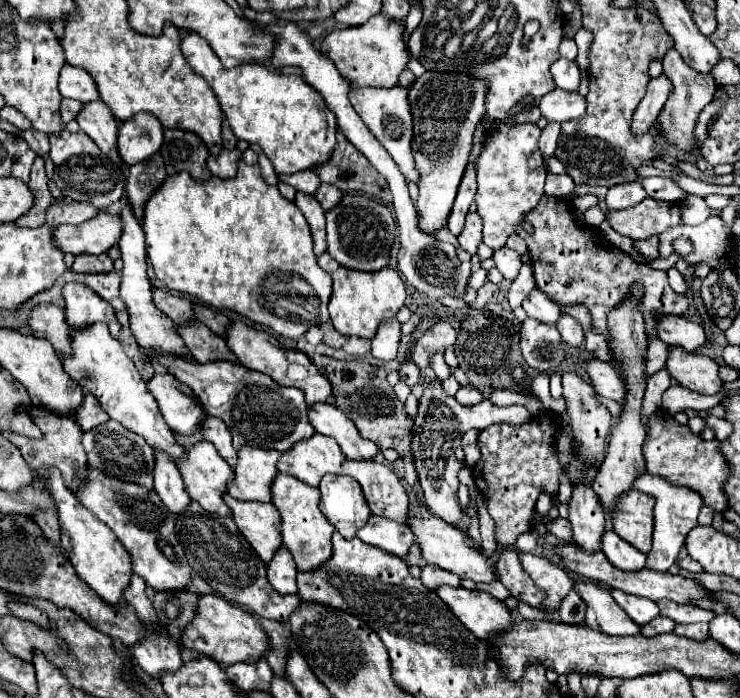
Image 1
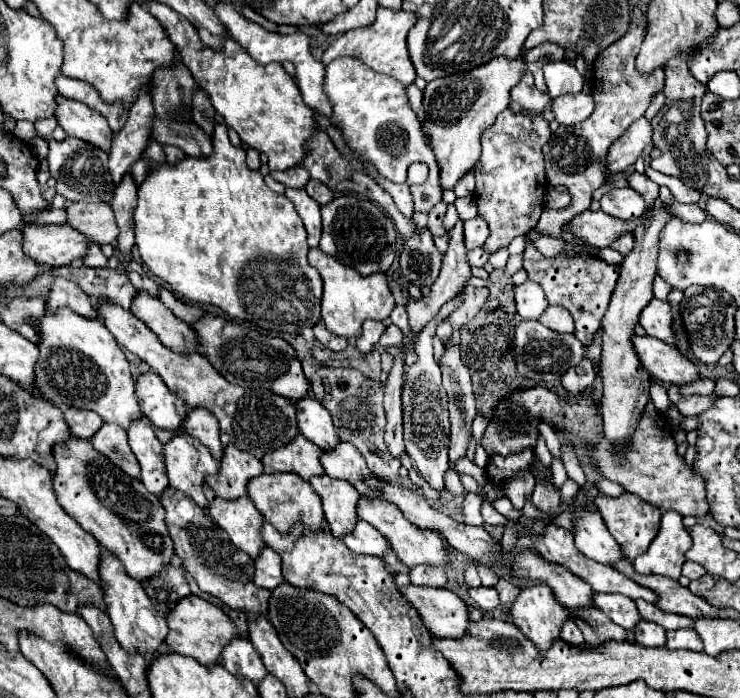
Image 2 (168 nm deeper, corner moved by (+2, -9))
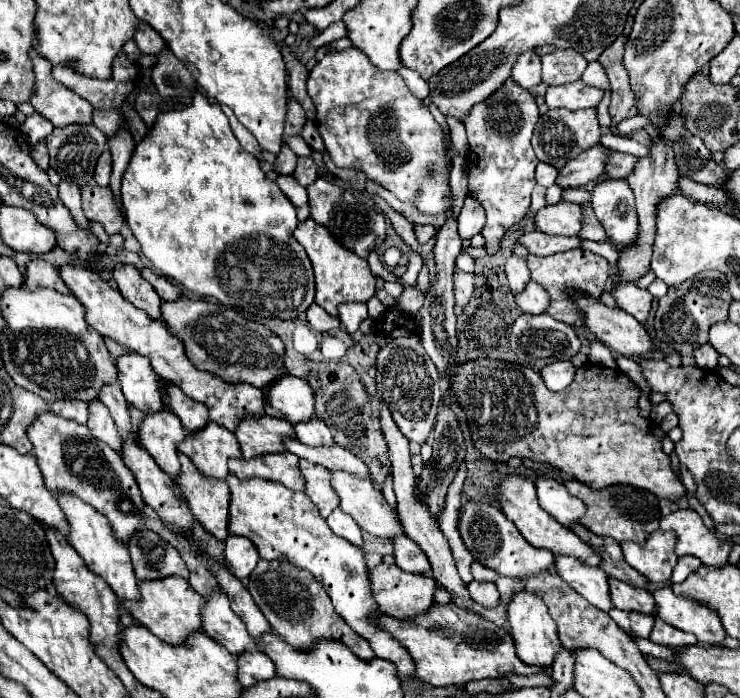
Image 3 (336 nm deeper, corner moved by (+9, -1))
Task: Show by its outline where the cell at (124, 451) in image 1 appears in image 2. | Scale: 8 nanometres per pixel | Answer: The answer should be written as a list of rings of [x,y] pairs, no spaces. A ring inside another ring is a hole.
[[[103,424],[91,438],[91,444],[113,464],[125,468],[129,476],[139,478],[139,462],[127,444],[127,432],[123,428],[119,428],[117,424]]]

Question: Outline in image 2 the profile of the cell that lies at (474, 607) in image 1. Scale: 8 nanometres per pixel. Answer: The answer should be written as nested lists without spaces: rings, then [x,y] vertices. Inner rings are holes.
[[[415,584],[397,588],[413,604],[415,612],[437,638],[459,638],[467,630],[467,602],[447,588],[419,588]]]

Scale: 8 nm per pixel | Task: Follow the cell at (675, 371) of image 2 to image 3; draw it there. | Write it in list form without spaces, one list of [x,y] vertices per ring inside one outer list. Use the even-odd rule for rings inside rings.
[[[574,294],[574,300],[586,316],[586,328],[610,350],[628,358],[648,358],[654,342],[636,318],[628,316],[624,310],[608,308],[600,300],[592,300],[582,294]]]

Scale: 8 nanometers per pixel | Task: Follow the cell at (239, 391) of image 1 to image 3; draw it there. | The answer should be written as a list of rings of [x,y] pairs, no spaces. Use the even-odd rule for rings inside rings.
[[[60,268],[60,276],[64,278],[70,292],[84,304],[86,322],[98,334],[112,338],[120,346],[150,358],[152,368],[164,382],[178,386],[186,396],[206,404],[212,422],[228,428],[230,432],[236,432],[238,424],[244,418],[264,416],[266,396],[260,388],[254,388],[250,384],[228,384],[228,382],[220,380],[220,376],[192,366],[192,362],[188,360],[188,356],[184,352],[184,344],[166,328],[166,324],[158,322],[158,320],[148,320],[148,316],[144,316],[144,312],[140,312],[138,308],[132,308],[132,304],[128,304],[128,300],[124,300],[124,296],[120,296],[118,288],[104,284],[104,280],[100,280],[100,276],[96,276],[94,272],[88,272],[86,268]]]

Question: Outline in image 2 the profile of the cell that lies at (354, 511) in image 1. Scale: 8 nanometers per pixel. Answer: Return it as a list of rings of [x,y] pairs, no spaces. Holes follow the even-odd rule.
[[[327,474],[313,476],[309,484],[323,500],[323,512],[329,522],[331,534],[335,538],[343,538],[359,520],[355,514],[359,492],[355,492],[355,488],[347,484],[347,480],[335,480]]]

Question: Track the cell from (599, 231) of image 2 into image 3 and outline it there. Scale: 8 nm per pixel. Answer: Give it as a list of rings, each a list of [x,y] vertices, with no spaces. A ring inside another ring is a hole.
[[[558,202],[554,206],[542,208],[534,224],[538,230],[552,236],[580,236],[582,230],[582,206],[572,202]]]

